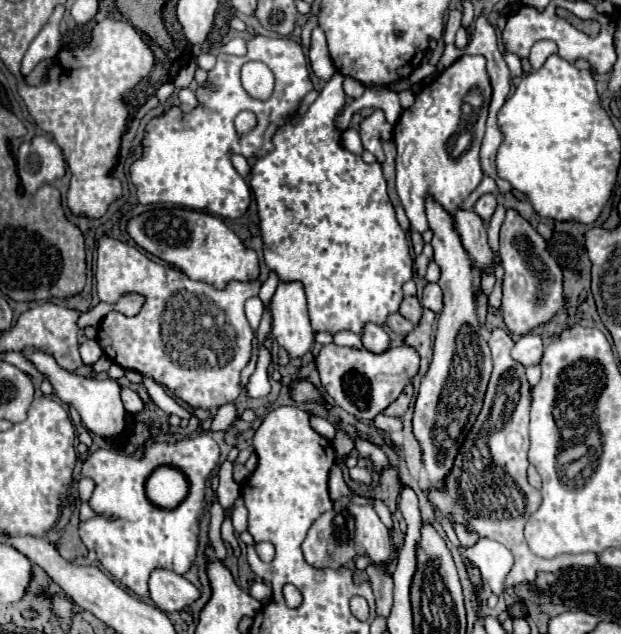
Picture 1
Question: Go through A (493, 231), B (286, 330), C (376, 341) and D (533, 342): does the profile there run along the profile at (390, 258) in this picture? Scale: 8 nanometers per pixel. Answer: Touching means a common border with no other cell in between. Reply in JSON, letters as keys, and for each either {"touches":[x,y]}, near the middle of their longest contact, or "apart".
{"A":"apart","B":{"touches":[305,298]},"C":{"touches":[371,322]},"D":"apart"}

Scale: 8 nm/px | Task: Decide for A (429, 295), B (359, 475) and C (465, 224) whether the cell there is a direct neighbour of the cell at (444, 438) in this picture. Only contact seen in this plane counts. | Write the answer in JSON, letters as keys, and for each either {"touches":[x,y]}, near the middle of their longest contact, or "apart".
{"A":{"touches":[442,296]},"B":"apart","C":{"touches":[461,240]}}

